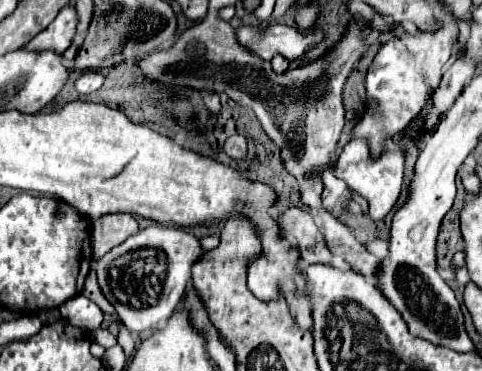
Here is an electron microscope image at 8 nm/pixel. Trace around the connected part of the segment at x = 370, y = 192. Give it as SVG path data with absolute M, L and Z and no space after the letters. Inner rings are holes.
M352 140L346 144L344 152L340 154L336 162L336 178L344 180L348 188L362 194L370 204L370 218L372 220L384 220L388 212L396 208L396 202L400 198L402 190L402 170L404 170L404 150L402 148L390 148L386 146L384 154L378 160L372 160L368 154L366 140Z

